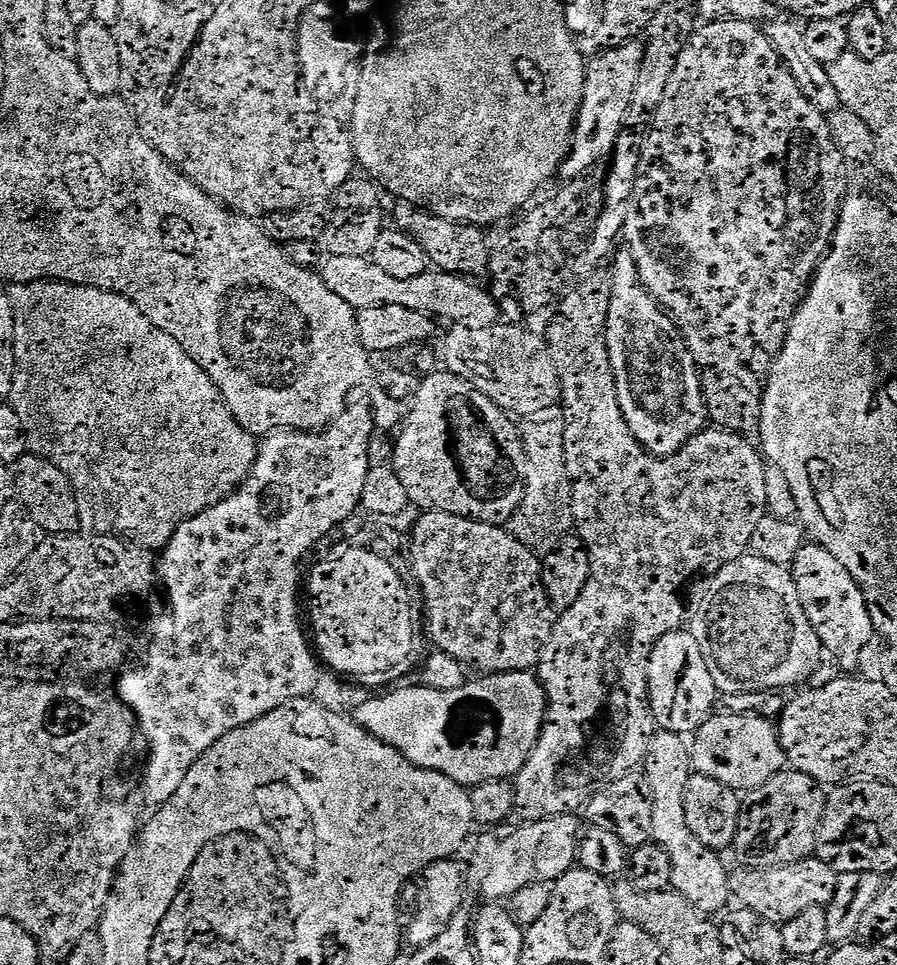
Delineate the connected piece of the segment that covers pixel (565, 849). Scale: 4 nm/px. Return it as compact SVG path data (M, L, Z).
M579 815L550 816L543 820L525 823L524 828L512 832L501 844L488 844L480 852L480 892L488 902L504 902L522 886L551 885L562 874L574 867L580 851Z

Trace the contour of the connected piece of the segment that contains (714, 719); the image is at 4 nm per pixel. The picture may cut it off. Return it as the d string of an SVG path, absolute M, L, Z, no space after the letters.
M723 715L709 716L708 721L694 734L690 751L695 771L710 778L718 778L718 782L737 790L757 788L785 771L786 761L780 745L780 733L773 721L757 716Z

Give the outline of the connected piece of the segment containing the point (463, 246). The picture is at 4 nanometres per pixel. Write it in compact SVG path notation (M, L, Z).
M397 199L396 205L390 208L390 220L400 231L410 234L426 250L429 265L441 272L453 272L456 276L465 278L483 277L488 270L490 255L490 240L484 237L485 229L479 224L463 224L450 218L442 218L411 204L408 200Z

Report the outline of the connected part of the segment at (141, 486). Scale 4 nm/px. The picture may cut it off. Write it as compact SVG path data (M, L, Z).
M35 280L33 284L13 283L8 288L8 297L14 314L16 355L16 373L10 403L18 418L22 418L28 451L31 455L42 457L57 466L58 470L66 474L77 495L86 502L91 502L97 526L95 529L99 533L131 540L155 552L162 550L182 522L212 508L219 500L225 500L243 484L256 461L257 437L249 434L236 421L222 398L220 388L214 386L206 370L202 370L202 366L198 366L198 362L194 362L194 358L190 358L190 354L186 354L166 330L158 330L158 326L154 325L150 318L146 318L146 314L142 314L142 310L138 310L134 302L104 288L92 288L88 284L64 284L61 280Z

